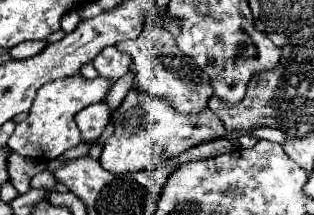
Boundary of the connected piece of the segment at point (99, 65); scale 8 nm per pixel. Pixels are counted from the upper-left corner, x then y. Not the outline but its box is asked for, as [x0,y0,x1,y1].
[92,47,132,81]

